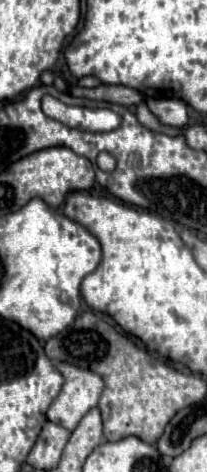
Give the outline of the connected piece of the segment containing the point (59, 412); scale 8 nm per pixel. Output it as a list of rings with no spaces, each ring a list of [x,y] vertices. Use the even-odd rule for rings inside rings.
[[[57,363],[55,367],[63,375],[65,383],[61,393],[49,407],[47,419],[73,431],[83,415],[97,407],[103,391],[103,379],[97,373],[69,363]]]

